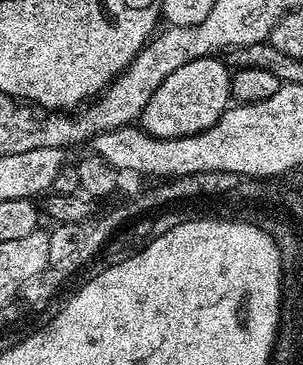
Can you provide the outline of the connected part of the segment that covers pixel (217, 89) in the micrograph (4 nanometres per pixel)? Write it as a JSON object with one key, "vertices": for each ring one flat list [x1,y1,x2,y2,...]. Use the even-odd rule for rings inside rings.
{"vertices":[[215,55,199,56,197,60,178,66,170,78,156,90,144,106,138,124,145,132,158,138,178,138,193,136,218,122,218,118,230,107,232,93,232,72,223,59,215,60]]}

